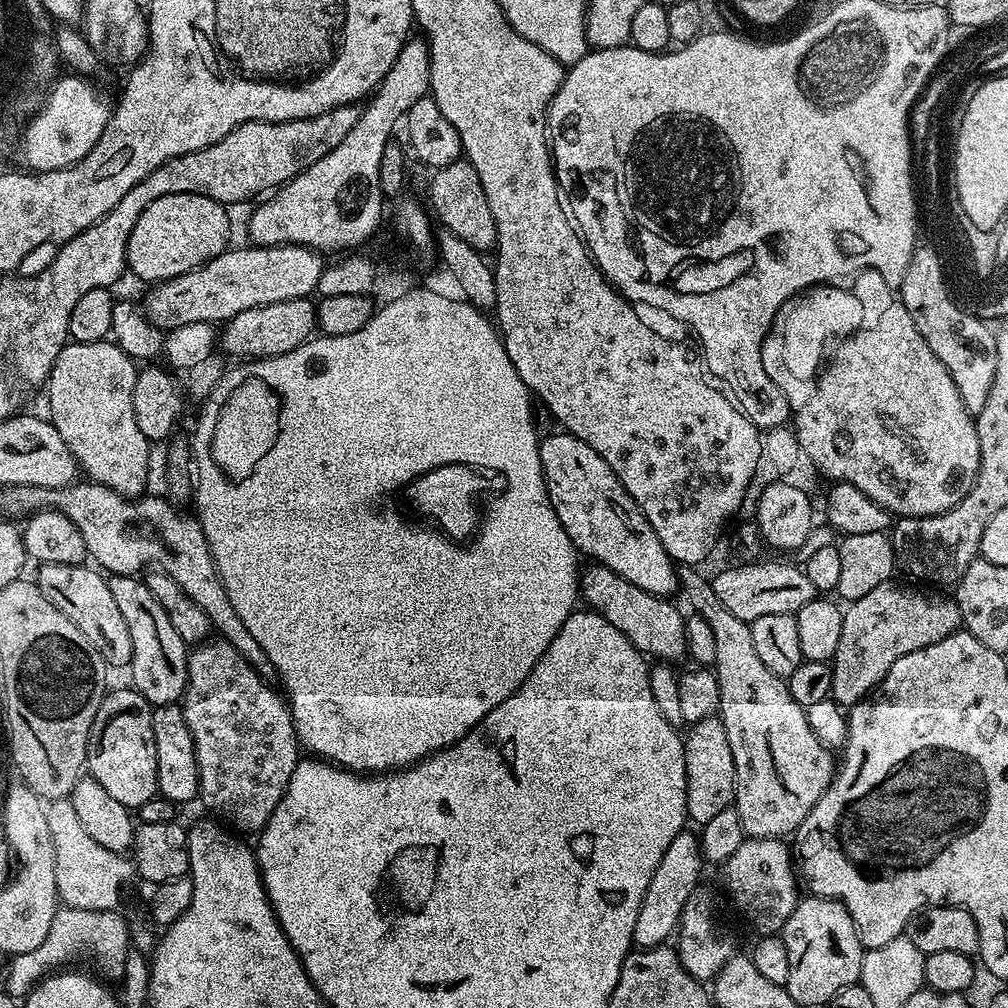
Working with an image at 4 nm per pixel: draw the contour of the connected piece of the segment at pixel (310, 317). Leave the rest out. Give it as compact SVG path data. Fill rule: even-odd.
M311 299L287 300L274 302L270 306L242 310L242 314L233 316L223 325L222 335L218 344L228 356L233 356L236 362L251 362L267 360L270 356L281 356L307 340L313 339L318 328L318 308Z

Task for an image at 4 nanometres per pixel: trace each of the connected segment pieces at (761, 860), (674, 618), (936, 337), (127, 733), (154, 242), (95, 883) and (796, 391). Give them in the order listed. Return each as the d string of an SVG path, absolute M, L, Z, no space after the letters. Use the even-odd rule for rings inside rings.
M767 836L761 840L745 838L742 846L722 865L724 888L732 904L757 928L760 936L779 933L794 914L802 899L802 892L796 889L798 868L794 863L794 852L783 839Z
M593 563L592 568L583 569L578 580L578 588L591 611L598 613L610 622L631 644L644 653L645 657L655 658L660 662L677 662L685 658L688 651L688 630L685 617L680 617L680 612L671 603L671 599L655 596L646 590L638 590L634 582L626 582L614 570L605 568L604 565Z
M932 246L917 247L904 281L898 286L898 300L910 318L914 318L914 326L922 334L926 346L930 346L938 362L946 366L950 378L954 378L954 386L958 386L958 394L962 394L964 405L975 414L986 406L990 386L994 386L995 371L998 370L996 333L991 327L988 329L989 325L971 311L960 312L959 306L948 293L949 281L940 280L934 251Z
M125 686L115 692L109 691L104 697L102 706L98 706L98 714L92 723L90 730L90 738L88 739L88 758L86 761L86 772L91 779L98 782L98 786L102 786L102 790L106 790L106 794L110 794L110 798L114 798L114 802L122 802L122 806L126 806L129 810L138 810L146 802L157 799L158 796L158 754L154 746L154 726L152 725L153 705L148 703L148 699L141 692L137 692L131 686Z
M193 192L166 194L150 202L128 239L127 271L155 286L201 268L229 247L228 212L214 198Z
M71 799L53 800L47 805L46 826L50 830L50 839L54 841L56 895L59 903L63 907L78 910L113 911L121 903L120 887L128 880L129 861L127 864L121 853L106 850L106 846L98 846L98 842L90 838Z
M840 284L816 285L806 292L787 300L775 315L775 322L762 346L762 366L770 380L774 382L793 411L800 411L810 404L816 393L816 379L822 363L832 349L843 339L847 339L862 328L868 320L853 289L844 289Z

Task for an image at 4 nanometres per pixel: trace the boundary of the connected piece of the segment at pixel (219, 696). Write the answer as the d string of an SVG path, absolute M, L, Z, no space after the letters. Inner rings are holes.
M223 638L209 639L188 653L188 686L182 707L196 751L199 799L213 817L240 834L256 834L268 825L298 763L291 707L268 684Z

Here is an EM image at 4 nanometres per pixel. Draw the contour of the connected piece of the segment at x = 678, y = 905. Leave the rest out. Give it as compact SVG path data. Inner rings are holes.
M695 831L680 832L678 838L670 844L658 870L654 870L654 878L650 878L650 886L646 886L646 898L642 898L642 906L638 914L638 922L634 922L633 945L637 949L658 948L665 943L668 935L675 933L680 927L680 915L684 913L690 894L698 891L696 884L700 880L700 871L706 868L706 861L700 853L700 837Z

